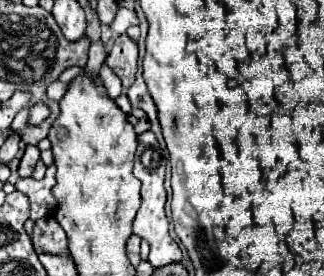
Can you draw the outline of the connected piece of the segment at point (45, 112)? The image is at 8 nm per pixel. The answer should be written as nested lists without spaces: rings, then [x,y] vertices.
[[[40,101],[40,103],[34,103],[34,105],[30,107],[30,115],[34,115],[34,117],[38,115],[38,121],[34,121],[34,119],[32,119],[32,123],[36,125],[36,123],[42,123],[42,121],[46,121],[46,119],[48,119],[50,109],[48,109],[48,105],[46,105],[46,103],[42,103],[42,101]]]

